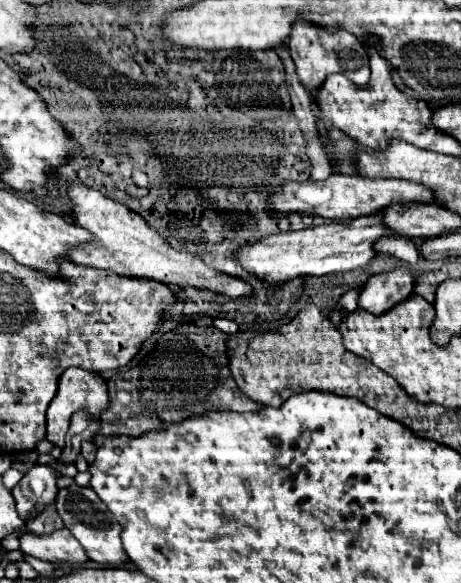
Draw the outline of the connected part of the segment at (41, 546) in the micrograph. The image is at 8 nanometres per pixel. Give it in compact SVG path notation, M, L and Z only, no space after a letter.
M62 528L52 534L24 534L20 538L20 550L24 554L30 554L34 558L46 560L46 562L84 562L86 554L84 548L80 548L80 542L72 538L72 534Z

